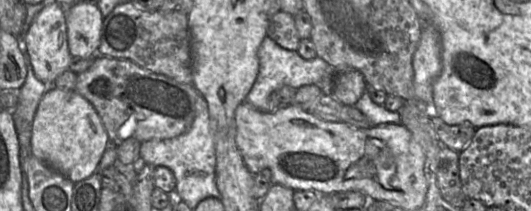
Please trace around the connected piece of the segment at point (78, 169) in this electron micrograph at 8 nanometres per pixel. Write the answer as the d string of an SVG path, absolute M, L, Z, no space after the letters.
M51 88L41 98L32 123L31 150L35 157L74 183L90 177L110 144L94 106L75 90Z

